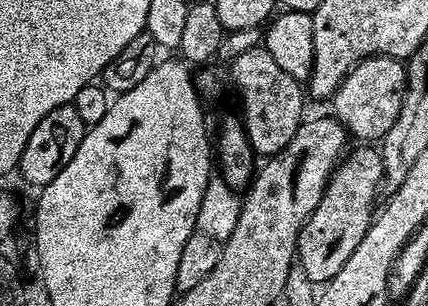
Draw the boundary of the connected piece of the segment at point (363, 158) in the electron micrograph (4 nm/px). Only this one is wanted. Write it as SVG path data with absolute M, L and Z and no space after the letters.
M362 144L359 150L351 149L348 156L334 168L328 184L324 188L324 196L320 196L320 204L308 216L304 228L300 228L298 237L298 252L296 257L304 264L305 274L315 284L331 282L348 264L348 256L356 252L360 240L364 240L364 232L368 232L370 223L374 220L376 213L376 202L374 197L384 186L382 173L381 149L372 147L370 144Z

